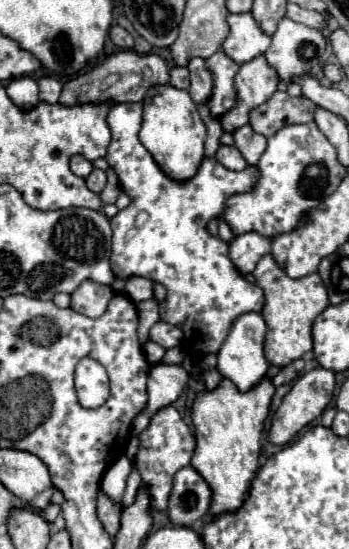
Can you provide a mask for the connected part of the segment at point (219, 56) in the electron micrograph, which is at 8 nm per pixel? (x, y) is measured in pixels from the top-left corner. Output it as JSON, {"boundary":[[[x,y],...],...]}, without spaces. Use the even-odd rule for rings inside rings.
{"boundary":[[[216,51],[212,57],[206,59],[206,67],[212,73],[212,95],[208,99],[210,115],[212,119],[218,119],[226,111],[230,111],[236,105],[236,89],[234,89],[234,77],[240,69],[238,63],[234,63],[224,51]]]}

